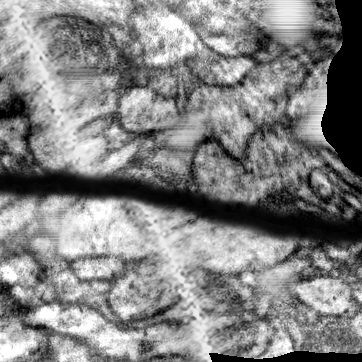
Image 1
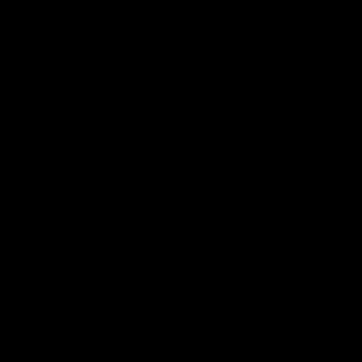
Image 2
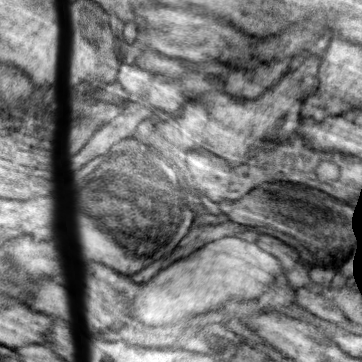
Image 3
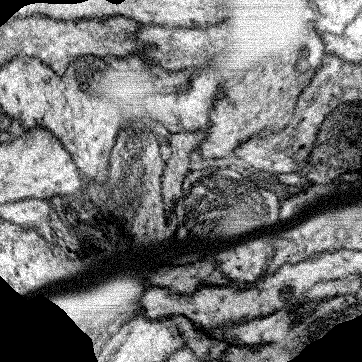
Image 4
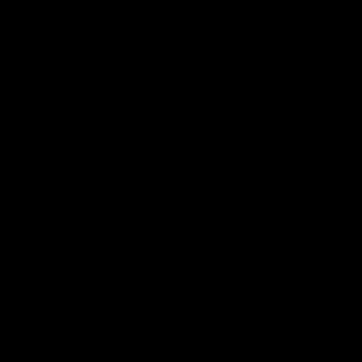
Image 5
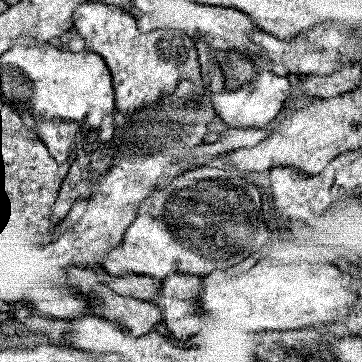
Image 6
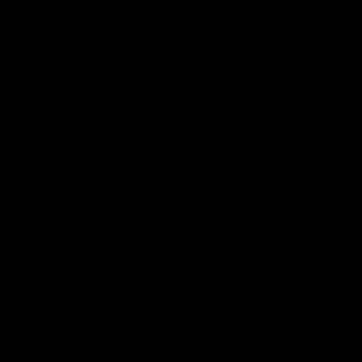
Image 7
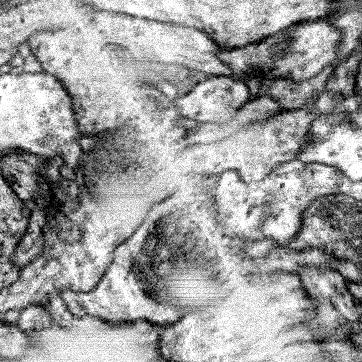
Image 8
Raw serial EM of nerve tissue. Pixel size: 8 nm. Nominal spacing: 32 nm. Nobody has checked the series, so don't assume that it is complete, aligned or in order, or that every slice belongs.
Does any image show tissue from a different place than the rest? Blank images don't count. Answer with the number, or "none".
none

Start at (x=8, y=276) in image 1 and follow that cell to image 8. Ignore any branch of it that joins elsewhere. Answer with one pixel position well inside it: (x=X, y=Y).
(x=10, y=343)

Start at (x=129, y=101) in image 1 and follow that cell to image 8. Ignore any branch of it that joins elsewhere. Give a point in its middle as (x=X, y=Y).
(x=215, y=100)

